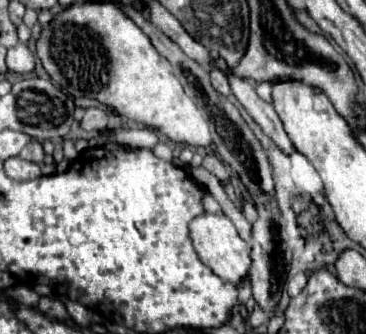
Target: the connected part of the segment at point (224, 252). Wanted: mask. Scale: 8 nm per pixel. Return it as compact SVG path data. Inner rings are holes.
M202 213L198 217L194 217L188 225L188 231L190 231L190 241L200 257L200 261L210 267L218 277L226 279L226 281L232 281L234 285L238 285L244 277L248 277L248 271L250 271L250 247L248 243L244 243L232 221L224 215L210 215L210 213Z

